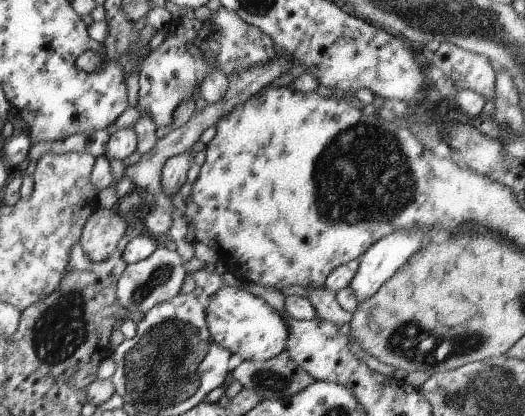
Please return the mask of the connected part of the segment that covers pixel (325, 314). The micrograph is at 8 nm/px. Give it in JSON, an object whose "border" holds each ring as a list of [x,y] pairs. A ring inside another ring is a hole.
{"border":[[[323,287],[308,288],[306,298],[311,302],[316,316],[321,320],[338,327],[350,321],[352,314],[345,312],[337,304],[334,294],[327,289]]]}

